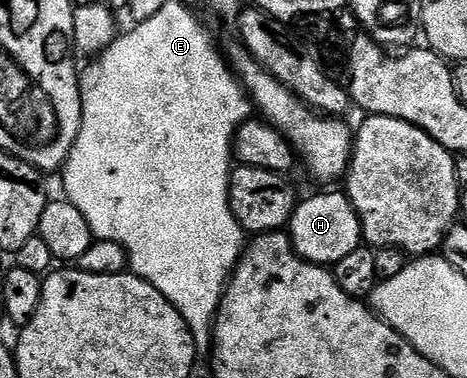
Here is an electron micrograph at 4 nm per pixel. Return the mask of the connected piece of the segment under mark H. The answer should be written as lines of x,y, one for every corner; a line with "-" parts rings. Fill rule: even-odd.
344,191
321,192
318,196
309,196
300,201
293,217
287,225
287,235
293,242
293,248
301,258
308,264
319,264
322,266
332,266
338,264
346,254
351,254
351,250
362,247
363,237
361,235
361,219
355,210
355,206
350,202
348,195

